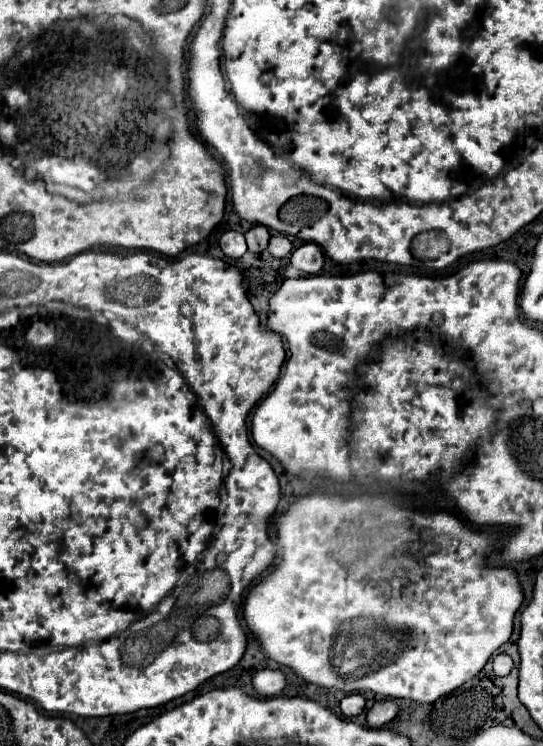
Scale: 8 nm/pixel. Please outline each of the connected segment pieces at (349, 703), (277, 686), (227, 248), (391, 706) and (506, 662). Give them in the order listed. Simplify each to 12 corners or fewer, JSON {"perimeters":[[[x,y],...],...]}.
{"perimeters":[[[354,692],[342,698],[344,716],[352,718],[364,710],[364,696]],[[260,670],[252,680],[264,698],[286,686],[280,670]],[[228,230],[220,236],[220,248],[228,258],[246,252],[244,234]],[[382,700],[368,712],[368,724],[380,728],[398,714],[392,700]],[[498,654],[492,668],[498,676],[506,676],[512,670],[512,658]]]}

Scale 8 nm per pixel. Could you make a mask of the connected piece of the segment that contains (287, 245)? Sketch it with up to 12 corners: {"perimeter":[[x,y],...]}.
{"perimeter":[[284,234],[270,238],[268,252],[276,258],[292,252],[292,242]]}

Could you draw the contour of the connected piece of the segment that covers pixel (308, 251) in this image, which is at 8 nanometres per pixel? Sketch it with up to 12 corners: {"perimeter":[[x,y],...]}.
{"perimeter":[[314,242],[292,252],[290,262],[306,274],[319,274],[325,258]]}

